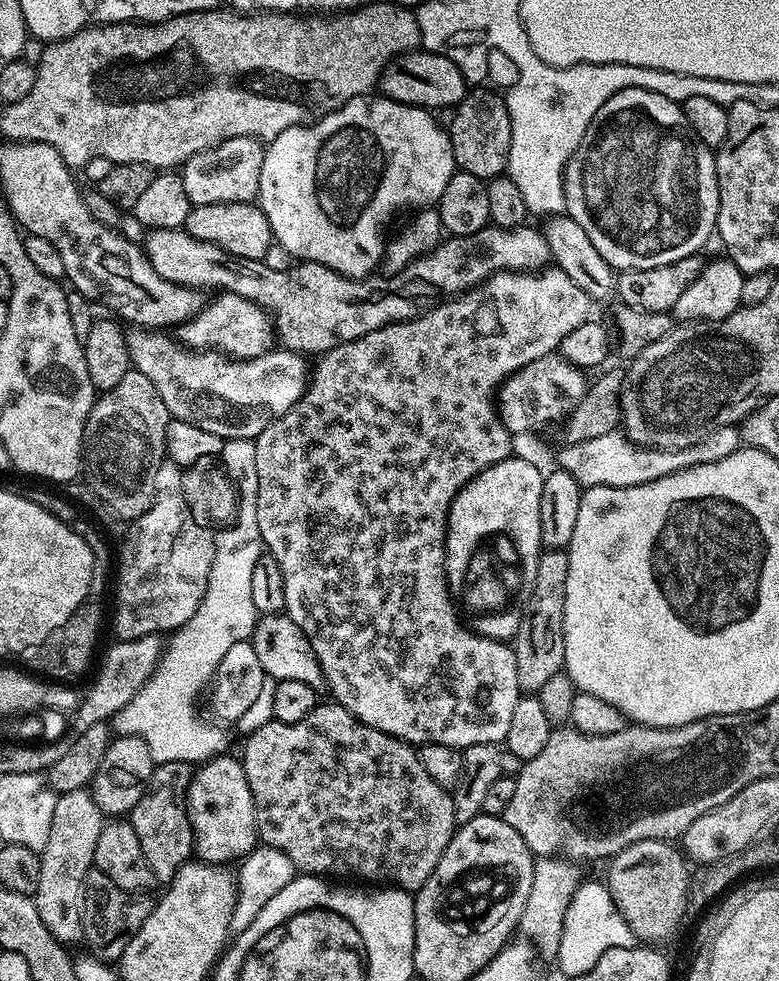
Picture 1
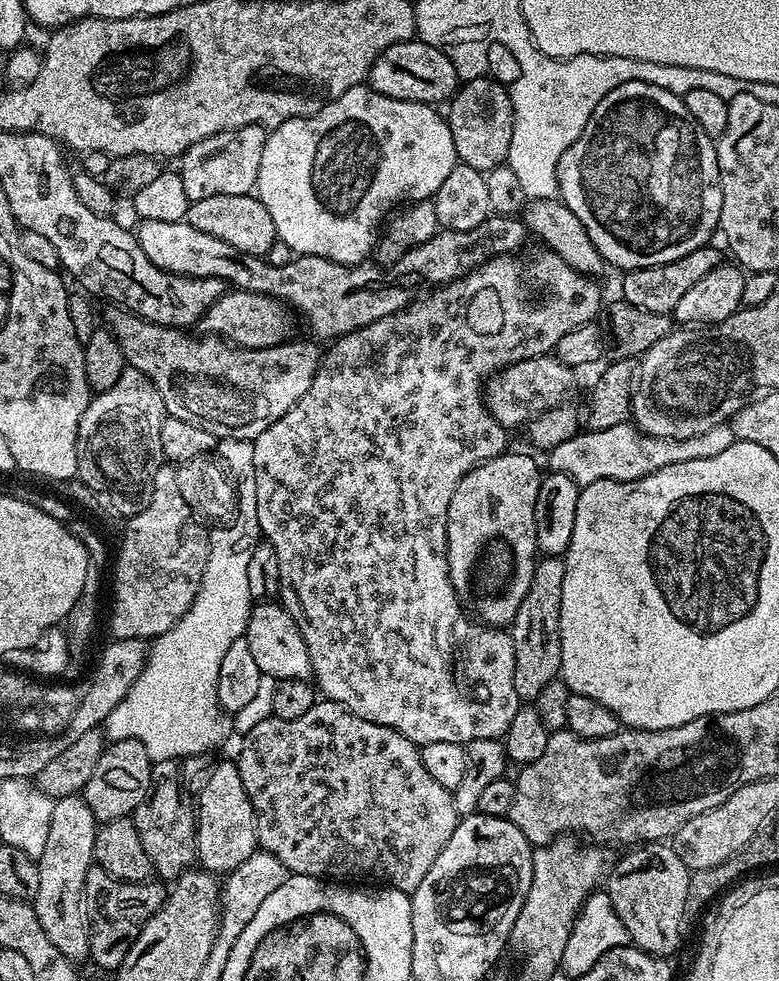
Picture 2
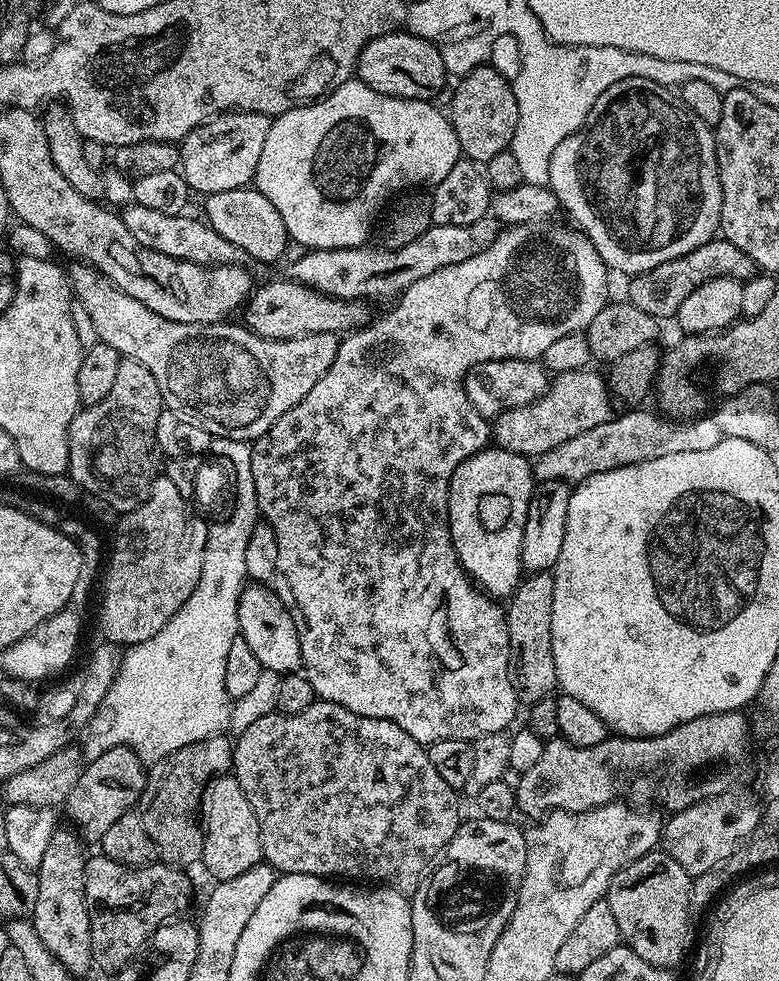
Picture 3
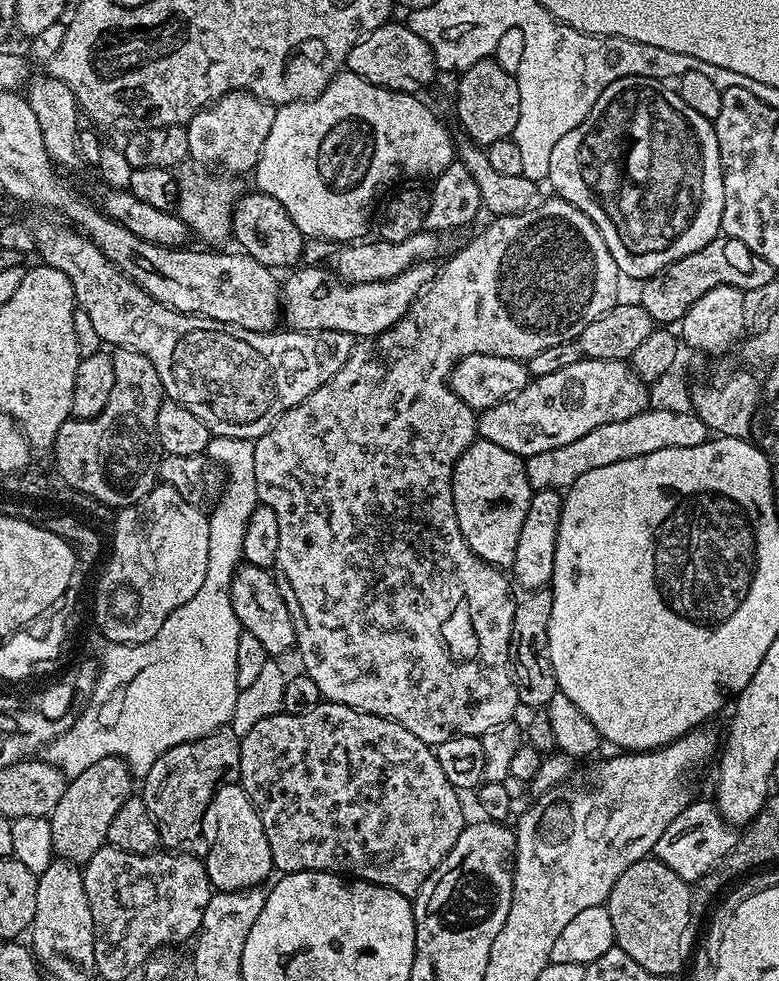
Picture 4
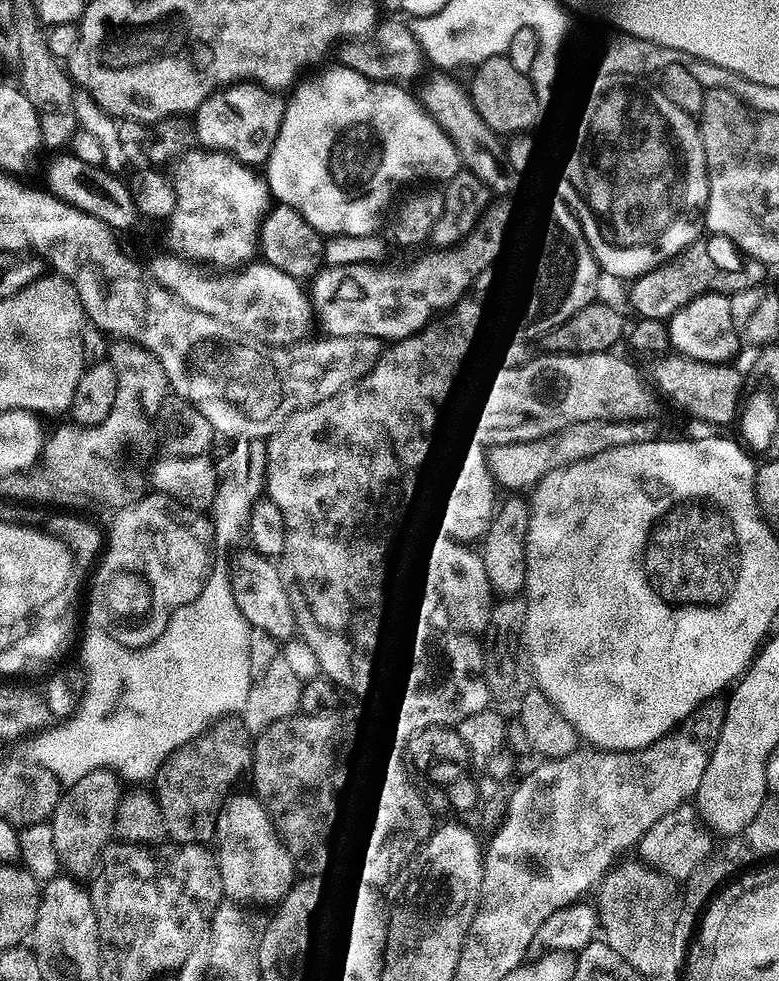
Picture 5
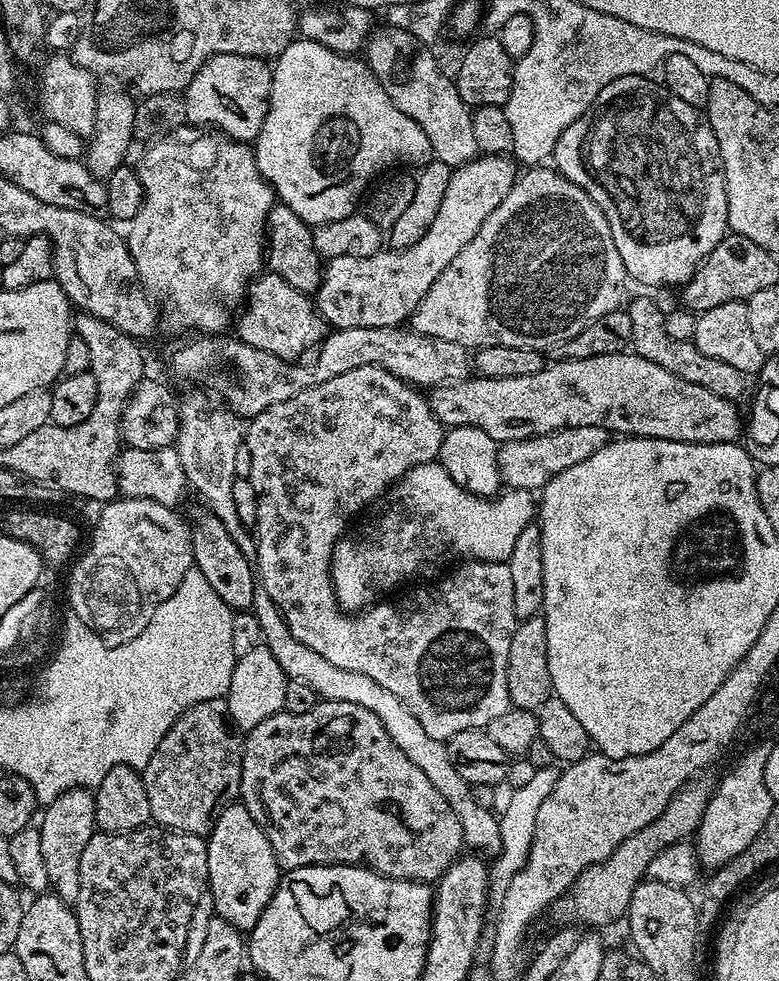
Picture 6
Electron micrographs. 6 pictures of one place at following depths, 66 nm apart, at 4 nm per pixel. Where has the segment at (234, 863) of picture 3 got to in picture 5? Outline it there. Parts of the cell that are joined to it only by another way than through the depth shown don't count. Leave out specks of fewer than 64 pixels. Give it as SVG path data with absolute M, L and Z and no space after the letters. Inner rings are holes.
M229 795L216 813L214 867L219 891L224 891L229 901L239 902L241 905L264 904L272 899L275 901L282 892L280 883L284 880L284 864L286 865L280 839L255 795L236 795Z

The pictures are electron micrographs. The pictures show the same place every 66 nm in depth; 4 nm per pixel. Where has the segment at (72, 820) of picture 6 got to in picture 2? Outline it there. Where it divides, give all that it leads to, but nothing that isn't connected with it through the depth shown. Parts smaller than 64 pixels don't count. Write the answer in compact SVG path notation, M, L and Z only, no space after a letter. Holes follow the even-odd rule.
M114 740L98 758L98 766L94 766L94 774L90 774L82 795L97 821L107 822L131 817L137 806L148 799L153 787L154 761L146 754L146 746L137 740Z

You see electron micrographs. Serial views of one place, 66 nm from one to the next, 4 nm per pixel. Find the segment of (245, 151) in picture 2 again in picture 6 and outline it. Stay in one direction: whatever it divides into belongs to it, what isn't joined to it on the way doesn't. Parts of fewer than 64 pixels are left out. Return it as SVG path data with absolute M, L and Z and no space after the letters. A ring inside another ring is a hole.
M218 54L211 56L182 93L187 123L209 124L221 128L223 135L237 142L252 142L262 130L262 122L268 113L272 68L267 59L242 54Z

